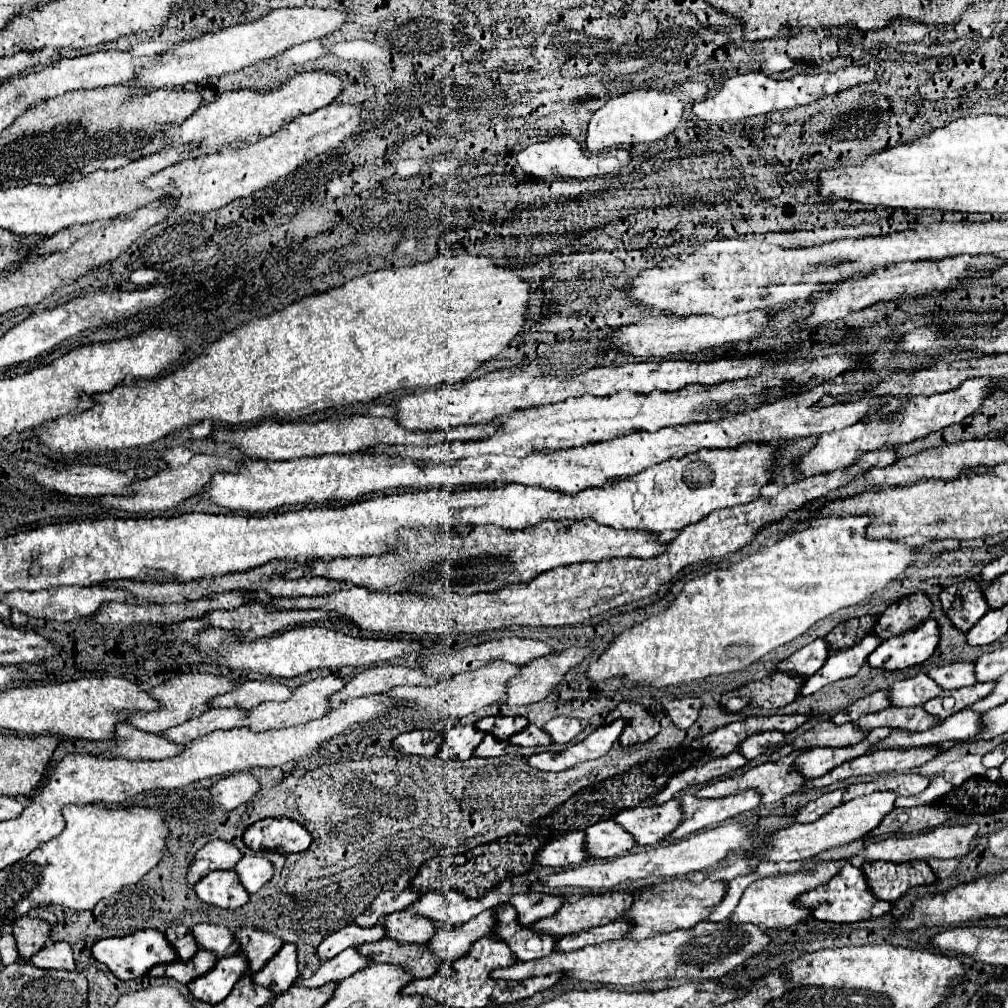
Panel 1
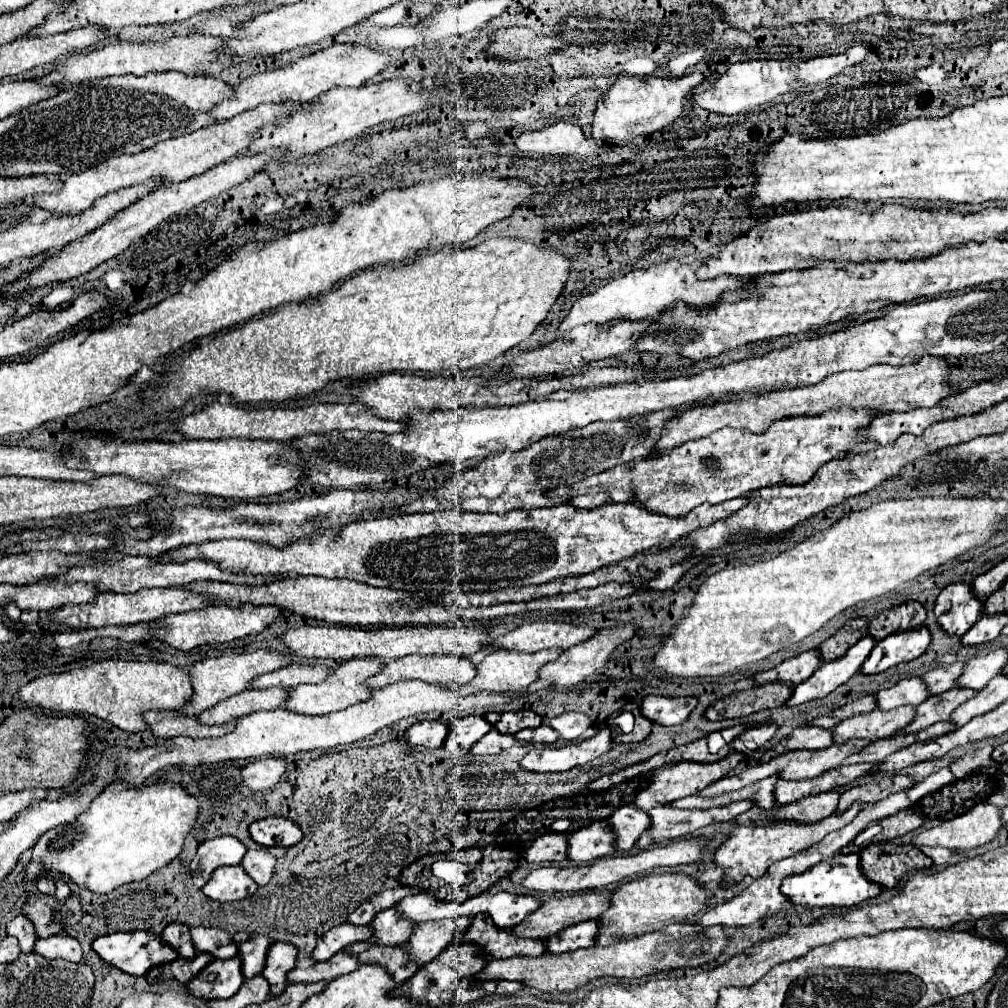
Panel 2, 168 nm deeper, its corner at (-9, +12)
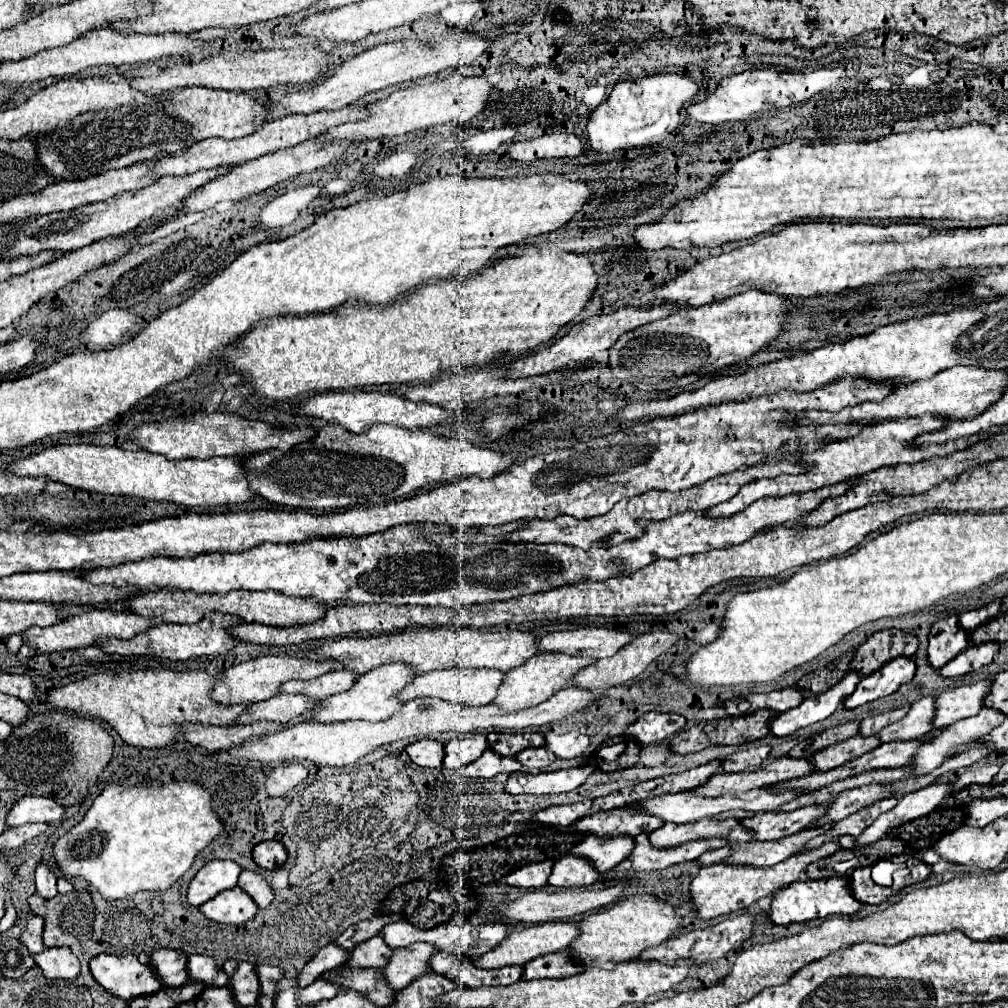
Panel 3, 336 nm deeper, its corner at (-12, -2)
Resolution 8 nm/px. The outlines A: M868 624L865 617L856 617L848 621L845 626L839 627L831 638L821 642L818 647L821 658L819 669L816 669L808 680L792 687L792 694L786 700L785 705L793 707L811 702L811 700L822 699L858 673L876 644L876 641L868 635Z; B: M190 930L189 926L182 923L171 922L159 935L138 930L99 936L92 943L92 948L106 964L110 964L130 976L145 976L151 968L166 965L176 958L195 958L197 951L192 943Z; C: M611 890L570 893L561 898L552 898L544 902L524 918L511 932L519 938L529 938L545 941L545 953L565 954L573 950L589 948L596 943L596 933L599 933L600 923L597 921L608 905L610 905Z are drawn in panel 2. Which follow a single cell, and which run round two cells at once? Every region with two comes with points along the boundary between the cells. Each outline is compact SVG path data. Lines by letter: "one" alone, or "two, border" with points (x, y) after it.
A: two, border (867, 635), (856, 641), (840, 657), (830, 661), (821, 661)
B: two, border (159, 935), (169, 945), (179, 957)
C: two, border (596, 920), (587, 919), (578, 924), (569, 925), (544, 940)

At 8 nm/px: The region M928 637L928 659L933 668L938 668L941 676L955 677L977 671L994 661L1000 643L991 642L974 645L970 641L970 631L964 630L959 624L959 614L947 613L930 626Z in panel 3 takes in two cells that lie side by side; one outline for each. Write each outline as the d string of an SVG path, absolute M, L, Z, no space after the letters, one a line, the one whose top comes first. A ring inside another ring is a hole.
M947 613L930 626L928 659L940 669L971 645L970 631L959 624L959 614Z
M999 642L971 644L953 660L942 666L939 672L944 677L958 677L977 671L994 661L994 656L996 656L999 647Z

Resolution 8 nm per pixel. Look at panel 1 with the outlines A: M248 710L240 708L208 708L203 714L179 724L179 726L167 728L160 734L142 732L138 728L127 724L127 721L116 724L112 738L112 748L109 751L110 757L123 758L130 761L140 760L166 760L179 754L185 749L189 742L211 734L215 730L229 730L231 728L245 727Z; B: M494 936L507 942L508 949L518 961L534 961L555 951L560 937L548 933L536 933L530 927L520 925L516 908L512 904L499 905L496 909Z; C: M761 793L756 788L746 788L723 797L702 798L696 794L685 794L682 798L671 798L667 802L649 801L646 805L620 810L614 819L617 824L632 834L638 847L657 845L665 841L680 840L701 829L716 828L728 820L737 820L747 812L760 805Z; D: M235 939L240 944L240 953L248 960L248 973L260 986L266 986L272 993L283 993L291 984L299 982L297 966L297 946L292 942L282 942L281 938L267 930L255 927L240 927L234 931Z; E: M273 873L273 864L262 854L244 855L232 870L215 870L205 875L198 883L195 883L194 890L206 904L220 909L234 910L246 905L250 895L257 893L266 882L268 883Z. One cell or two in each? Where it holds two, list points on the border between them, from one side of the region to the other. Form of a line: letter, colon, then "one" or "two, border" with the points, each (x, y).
A: two, border (159, 734), (172, 741), (184, 746)
B: one
C: two, border (678, 798), (682, 817), (665, 840)
D: two, border (284, 943), (261, 969), (258, 969), (251, 975)
E: two, border (233, 869), (240, 883), (250, 894)

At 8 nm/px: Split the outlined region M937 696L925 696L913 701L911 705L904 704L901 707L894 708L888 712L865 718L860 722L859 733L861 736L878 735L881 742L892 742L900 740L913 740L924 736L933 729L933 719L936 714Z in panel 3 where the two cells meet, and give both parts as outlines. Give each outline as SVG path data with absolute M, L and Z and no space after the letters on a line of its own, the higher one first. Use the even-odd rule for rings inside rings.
M925 696L913 701L907 716L882 728L878 734L881 742L913 740L930 732L936 714L936 701L937 696Z
M904 704L901 707L894 708L888 712L879 713L877 715L865 718L860 722L859 733L861 736L878 735L882 728L886 728L888 724L901 720L907 716L910 705Z

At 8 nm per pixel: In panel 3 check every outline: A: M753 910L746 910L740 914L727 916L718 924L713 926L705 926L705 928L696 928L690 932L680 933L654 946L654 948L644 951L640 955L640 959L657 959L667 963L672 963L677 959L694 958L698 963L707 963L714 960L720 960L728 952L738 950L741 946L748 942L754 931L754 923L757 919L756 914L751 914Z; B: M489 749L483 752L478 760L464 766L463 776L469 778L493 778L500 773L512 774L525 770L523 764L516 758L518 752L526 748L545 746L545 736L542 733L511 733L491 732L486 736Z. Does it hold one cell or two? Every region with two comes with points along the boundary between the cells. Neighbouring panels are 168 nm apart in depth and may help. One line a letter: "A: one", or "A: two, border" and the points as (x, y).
A: one
B: two, border (489, 749), (496, 751), (500, 755), (512, 755), (515, 757)

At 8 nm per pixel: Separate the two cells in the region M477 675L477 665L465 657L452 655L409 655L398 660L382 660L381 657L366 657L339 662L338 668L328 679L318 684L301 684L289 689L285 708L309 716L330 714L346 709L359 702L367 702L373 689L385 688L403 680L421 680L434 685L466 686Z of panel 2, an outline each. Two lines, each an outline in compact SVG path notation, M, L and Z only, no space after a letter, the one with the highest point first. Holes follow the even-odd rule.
M409 655L398 660L384 660L382 670L369 678L365 685L370 689L385 688L392 683L402 682L403 680L421 680L434 685L455 686L457 690L466 686L477 675L477 665L465 657L456 657L452 655Z
M366 657L339 662L338 668L328 679L318 684L301 684L289 689L289 695L285 708L309 716L330 714L346 709L348 706L359 702L367 702L371 698L373 689L370 689L365 682L378 674L383 667L384 660L381 657Z

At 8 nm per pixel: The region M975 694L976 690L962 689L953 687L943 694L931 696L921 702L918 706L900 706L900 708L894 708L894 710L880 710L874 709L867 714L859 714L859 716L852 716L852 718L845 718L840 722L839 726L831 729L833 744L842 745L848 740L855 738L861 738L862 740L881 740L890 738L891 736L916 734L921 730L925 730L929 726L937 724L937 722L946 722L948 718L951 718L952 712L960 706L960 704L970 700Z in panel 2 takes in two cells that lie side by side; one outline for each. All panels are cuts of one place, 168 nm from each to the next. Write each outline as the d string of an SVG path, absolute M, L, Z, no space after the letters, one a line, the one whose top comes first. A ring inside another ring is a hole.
M953 687L943 694L931 696L915 706L914 717L904 729L896 732L896 736L916 734L921 730L925 730L929 726L937 724L937 722L946 722L951 718L952 712L960 706L960 704L970 700L975 694L976 690L962 689Z
M906 705L894 710L874 709L867 714L845 718L839 726L831 729L833 744L842 745L848 740L881 740L896 735L914 717L915 707Z

